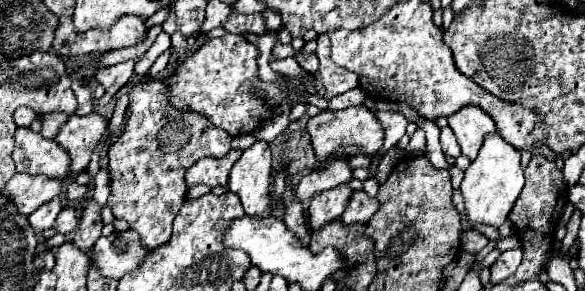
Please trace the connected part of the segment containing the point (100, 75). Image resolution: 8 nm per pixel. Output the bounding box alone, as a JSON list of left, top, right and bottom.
[94,60,136,110]

